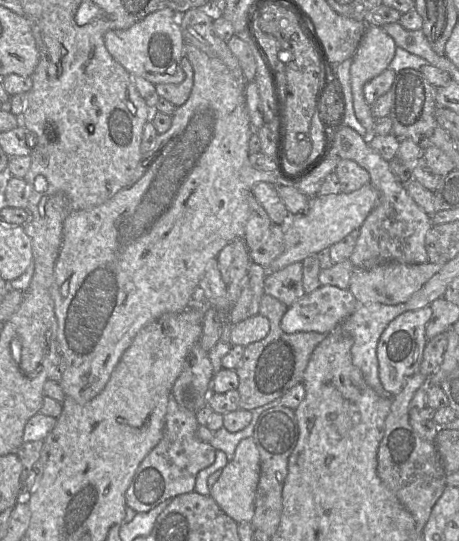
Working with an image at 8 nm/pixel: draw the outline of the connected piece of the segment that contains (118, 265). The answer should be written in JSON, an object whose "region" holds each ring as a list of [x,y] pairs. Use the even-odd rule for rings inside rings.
{"region":[[[184,44],[184,56],[187,57],[193,67],[193,87],[189,98],[183,105],[176,107],[171,116],[170,128],[166,132],[158,134],[154,147],[147,153],[142,154],[133,182],[101,205],[72,212],[63,223],[62,243],[55,262],[54,280],[50,288],[50,295],[54,302],[54,311],[58,323],[59,353],[66,362],[66,369],[59,383],[65,396],[73,398],[79,404],[89,402],[105,388],[123,353],[145,325],[166,313],[181,312],[194,305],[195,298],[199,296],[199,281],[209,262],[216,258],[227,244],[243,238],[245,225],[249,218],[248,199],[253,186],[258,182],[287,184],[285,178],[279,173],[261,171],[250,164],[249,137],[252,134],[252,126],[245,92],[227,66],[218,58],[210,57],[190,44]]]}

